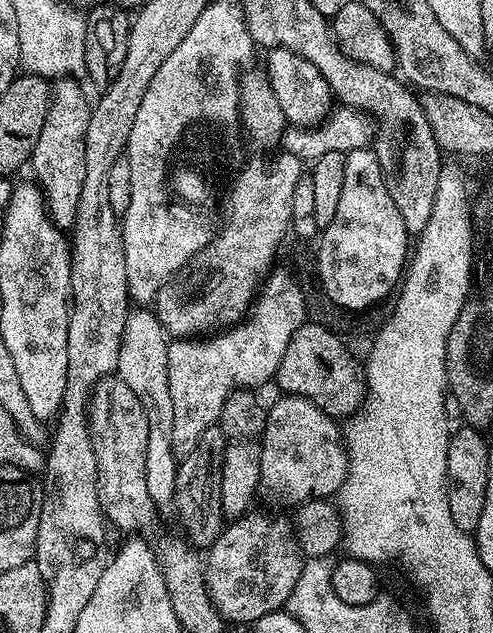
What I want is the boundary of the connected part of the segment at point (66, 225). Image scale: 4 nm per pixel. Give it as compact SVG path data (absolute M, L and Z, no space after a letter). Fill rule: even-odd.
M60 78L52 84L50 110L46 114L42 134L38 134L30 161L30 169L36 175L33 176L35 183L44 193L48 215L61 230L71 229L75 225L82 186L86 182L86 130L90 126L92 104L80 83L76 78Z

